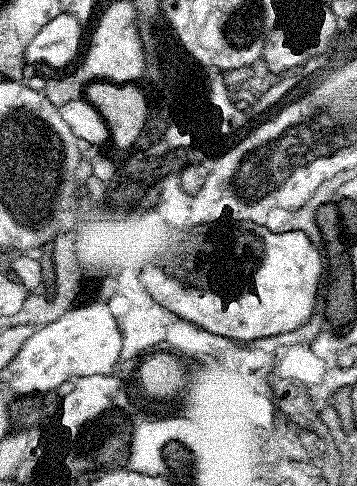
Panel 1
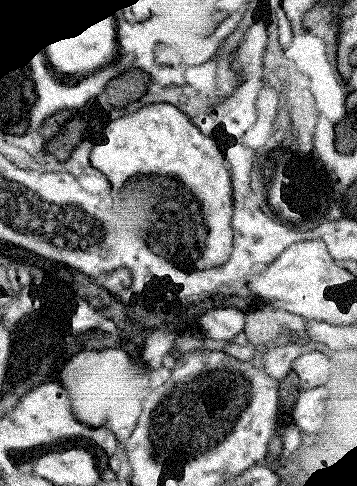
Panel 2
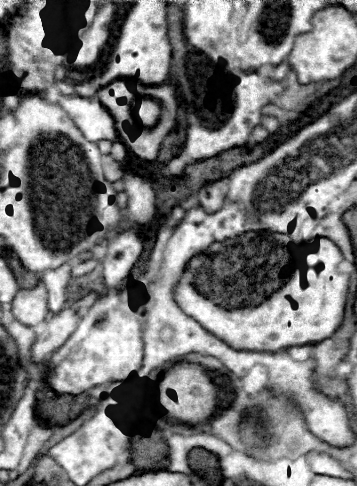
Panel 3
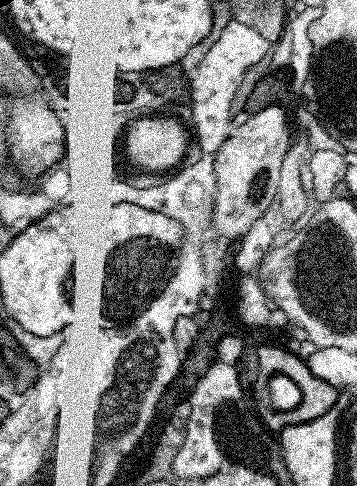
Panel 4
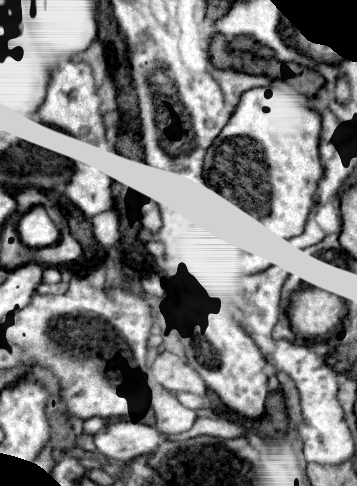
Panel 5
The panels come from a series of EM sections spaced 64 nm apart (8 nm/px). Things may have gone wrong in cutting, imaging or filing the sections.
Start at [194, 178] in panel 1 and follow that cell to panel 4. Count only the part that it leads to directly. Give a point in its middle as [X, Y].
[185, 329]

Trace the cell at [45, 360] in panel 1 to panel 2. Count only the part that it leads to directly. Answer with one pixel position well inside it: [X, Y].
[305, 279]

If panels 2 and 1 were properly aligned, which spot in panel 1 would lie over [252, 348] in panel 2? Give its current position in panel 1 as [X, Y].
[57, 259]

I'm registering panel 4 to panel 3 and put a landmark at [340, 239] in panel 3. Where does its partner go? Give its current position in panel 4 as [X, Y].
[33, 342]

